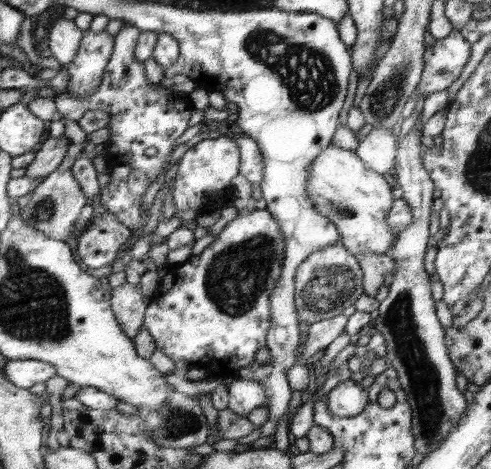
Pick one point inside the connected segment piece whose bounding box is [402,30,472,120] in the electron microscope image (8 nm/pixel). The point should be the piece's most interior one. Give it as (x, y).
(444, 61)

